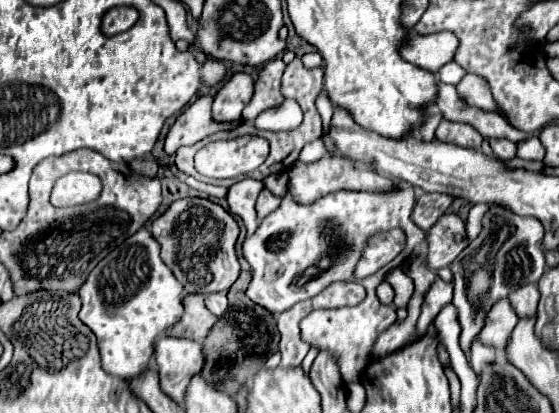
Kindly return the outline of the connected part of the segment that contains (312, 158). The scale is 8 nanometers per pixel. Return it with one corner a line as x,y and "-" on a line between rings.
316,140
316,142
310,142
310,144
306,144
306,146
302,148
298,160
302,160
302,162
316,162
316,160
320,160
324,154
326,154
326,150
324,150
322,140

